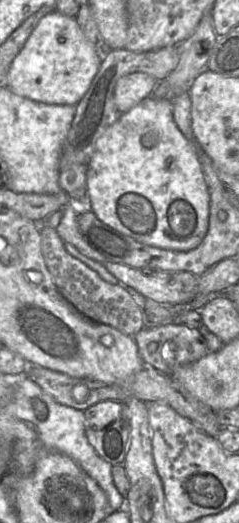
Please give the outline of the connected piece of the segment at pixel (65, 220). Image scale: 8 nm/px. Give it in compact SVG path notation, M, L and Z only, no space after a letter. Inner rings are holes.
M71 201L62 209L61 221L56 227L58 235L64 242L72 244L86 257L100 263L105 264L107 259L98 251L93 249L83 238L78 227L79 213L74 209Z

